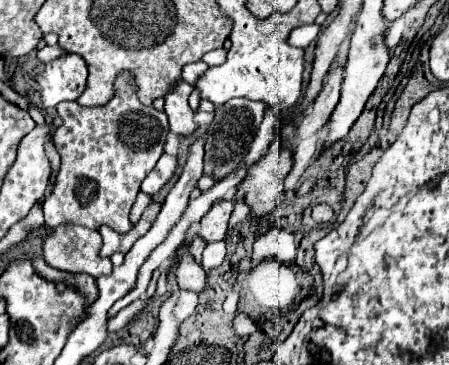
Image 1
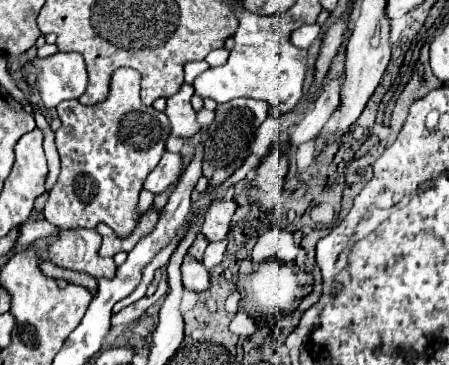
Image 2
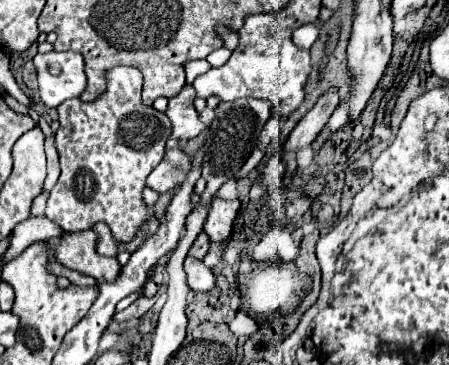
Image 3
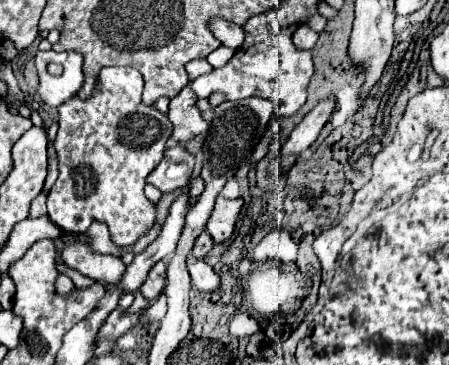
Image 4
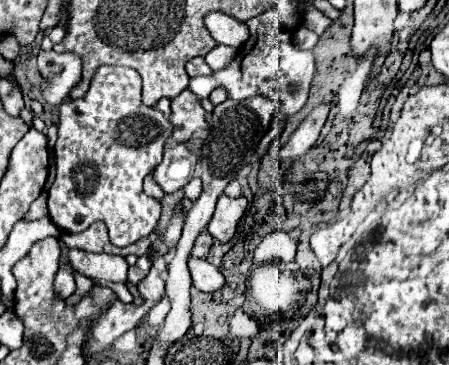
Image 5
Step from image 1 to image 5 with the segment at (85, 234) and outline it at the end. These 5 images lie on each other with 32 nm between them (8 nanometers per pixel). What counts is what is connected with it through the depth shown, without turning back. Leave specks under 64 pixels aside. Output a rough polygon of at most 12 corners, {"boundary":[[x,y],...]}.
{"boundary":[[70,250],[68,262],[92,280],[126,282],[128,262],[114,254]]}

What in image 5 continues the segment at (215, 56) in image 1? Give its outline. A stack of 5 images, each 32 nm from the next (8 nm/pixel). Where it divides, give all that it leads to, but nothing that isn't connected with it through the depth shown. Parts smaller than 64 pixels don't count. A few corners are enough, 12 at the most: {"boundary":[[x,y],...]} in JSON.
{"boundary":[[216,46],[204,56],[214,72],[236,58],[236,48]]}

